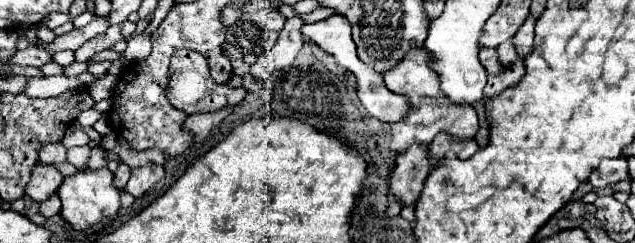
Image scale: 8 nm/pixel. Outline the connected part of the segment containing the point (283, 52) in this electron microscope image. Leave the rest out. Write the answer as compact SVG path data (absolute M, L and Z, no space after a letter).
M300 16L286 18L286 26L278 36L278 42L272 50L262 52L252 66L252 70L243 77L242 87L249 92L256 92L264 85L264 82L271 81L277 70L282 70L293 65L296 54L300 52L304 38L300 28L306 22Z

